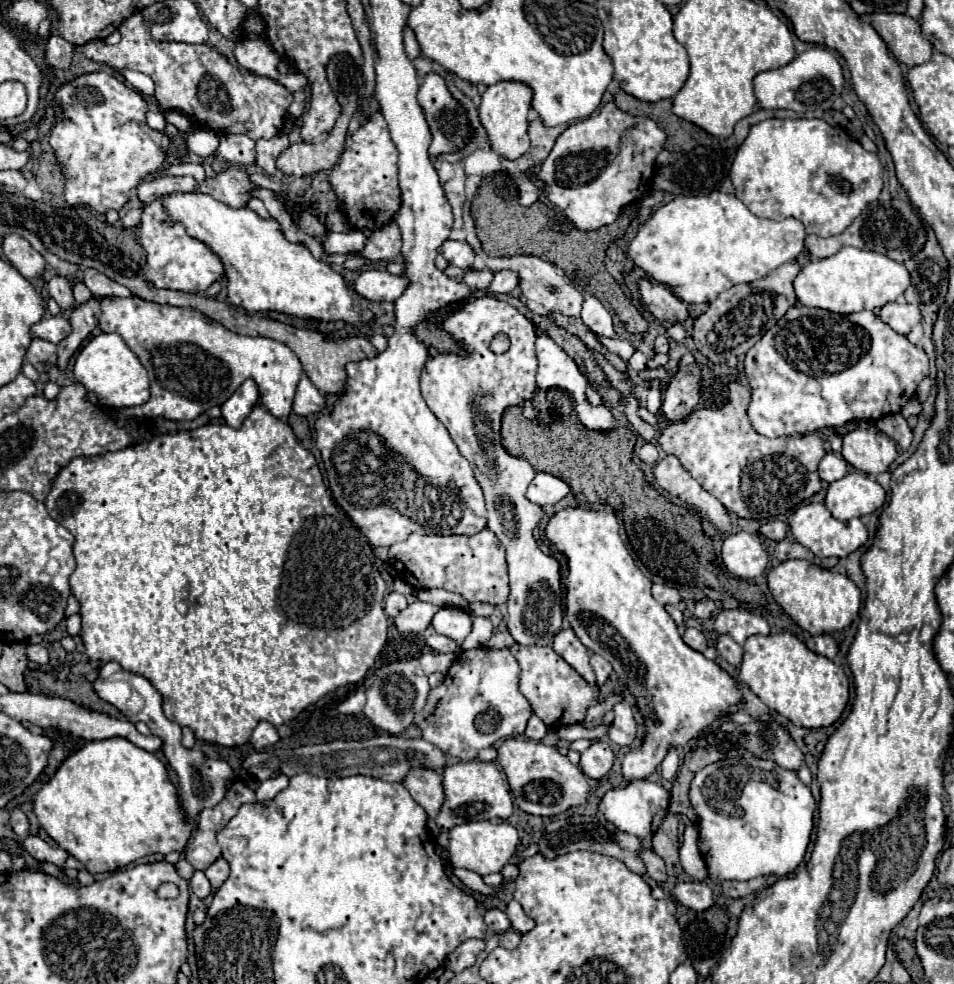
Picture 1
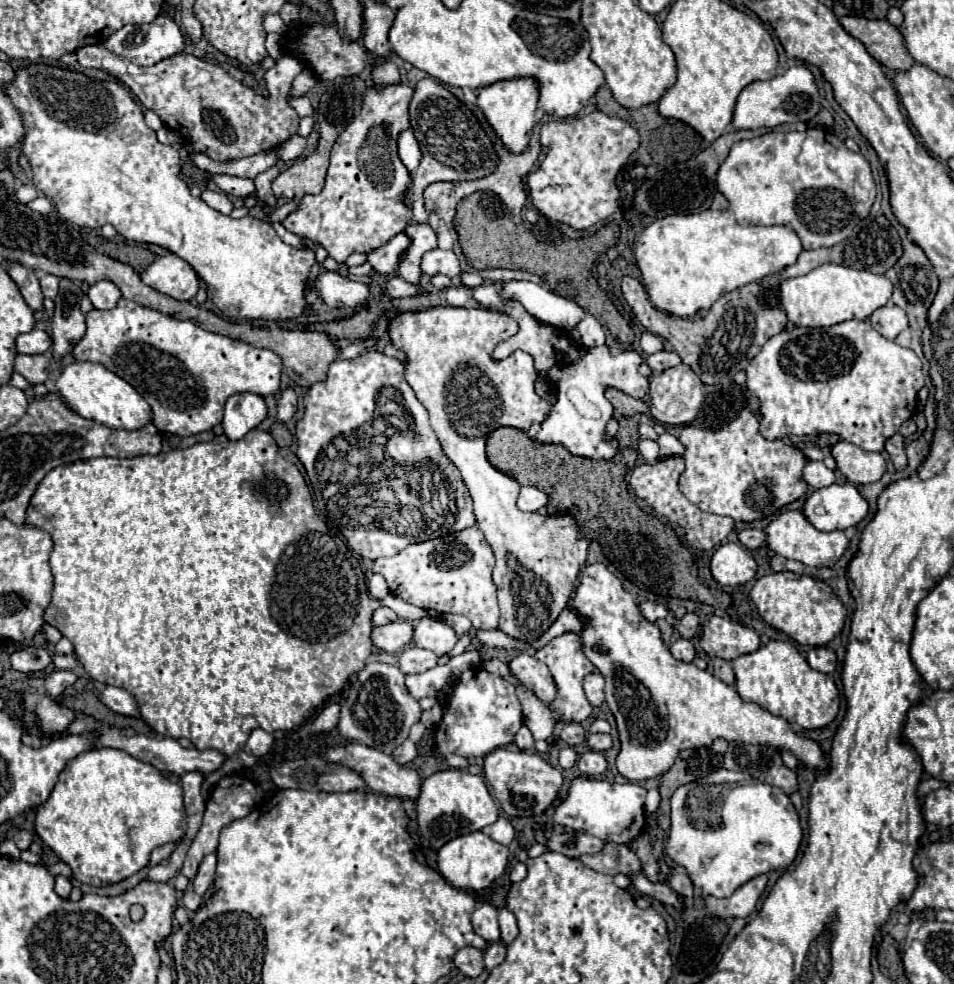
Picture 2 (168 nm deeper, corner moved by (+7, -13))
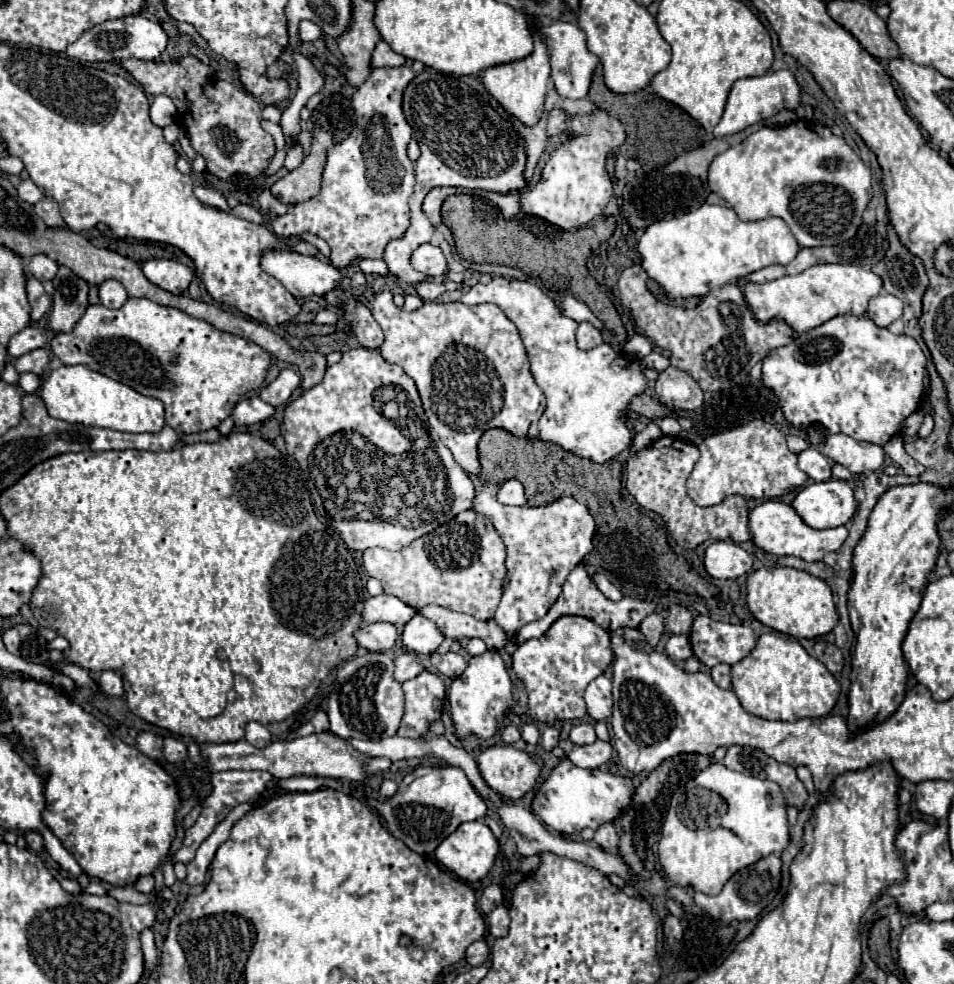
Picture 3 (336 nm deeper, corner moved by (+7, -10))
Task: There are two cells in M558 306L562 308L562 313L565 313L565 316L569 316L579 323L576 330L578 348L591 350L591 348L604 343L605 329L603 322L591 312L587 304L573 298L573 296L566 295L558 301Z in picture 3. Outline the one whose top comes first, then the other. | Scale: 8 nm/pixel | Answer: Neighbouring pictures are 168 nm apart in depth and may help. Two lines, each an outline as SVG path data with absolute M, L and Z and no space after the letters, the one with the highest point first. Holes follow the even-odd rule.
M566 295L566 297L562 297L562 299L558 301L558 306L562 308L562 313L565 313L565 316L573 318L575 322L589 322L597 330L605 332L603 322L591 312L589 306L573 298L573 296Z
M589 322L579 323L576 330L576 342L581 350L591 350L604 343L604 332L597 330Z

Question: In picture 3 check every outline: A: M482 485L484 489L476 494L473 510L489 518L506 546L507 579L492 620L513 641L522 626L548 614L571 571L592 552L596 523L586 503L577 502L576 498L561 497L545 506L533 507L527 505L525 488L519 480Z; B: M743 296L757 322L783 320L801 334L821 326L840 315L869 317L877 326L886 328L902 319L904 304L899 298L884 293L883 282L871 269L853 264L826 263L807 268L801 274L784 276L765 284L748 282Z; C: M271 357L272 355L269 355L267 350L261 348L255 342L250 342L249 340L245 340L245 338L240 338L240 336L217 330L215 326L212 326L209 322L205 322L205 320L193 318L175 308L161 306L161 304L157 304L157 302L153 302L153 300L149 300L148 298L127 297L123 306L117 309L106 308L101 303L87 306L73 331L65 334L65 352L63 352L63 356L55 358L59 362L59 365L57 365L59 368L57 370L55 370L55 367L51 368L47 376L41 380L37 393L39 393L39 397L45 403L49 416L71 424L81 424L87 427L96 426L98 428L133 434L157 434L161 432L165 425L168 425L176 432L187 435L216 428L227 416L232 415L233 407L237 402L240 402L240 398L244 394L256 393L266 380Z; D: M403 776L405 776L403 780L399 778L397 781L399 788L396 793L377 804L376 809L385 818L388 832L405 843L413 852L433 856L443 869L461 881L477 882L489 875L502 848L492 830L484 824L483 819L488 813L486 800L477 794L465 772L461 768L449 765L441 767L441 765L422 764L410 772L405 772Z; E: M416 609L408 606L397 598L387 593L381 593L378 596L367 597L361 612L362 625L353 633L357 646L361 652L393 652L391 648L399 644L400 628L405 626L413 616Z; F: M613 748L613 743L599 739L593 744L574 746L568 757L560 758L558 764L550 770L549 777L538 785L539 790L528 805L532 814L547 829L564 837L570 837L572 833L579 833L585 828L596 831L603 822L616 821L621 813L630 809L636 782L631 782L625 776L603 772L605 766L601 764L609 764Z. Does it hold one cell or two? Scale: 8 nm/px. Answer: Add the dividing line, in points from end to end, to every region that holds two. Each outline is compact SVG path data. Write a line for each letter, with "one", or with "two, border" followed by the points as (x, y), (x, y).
A: two, border (499, 485), (495, 494), (499, 501), (511, 505), (526, 505)
B: two, border (882, 293), (875, 295), (867, 303), (865, 315)
C: two, border (59, 364), (84, 364), (145, 395), (157, 397), (162, 401), (166, 424)
D: two, border (482, 820), (463, 821), (434, 850), (433, 855)
E: two, border (362, 624), (386, 622), (399, 628)
F: two, border (568, 757), (574, 765), (580, 767), (602, 768)

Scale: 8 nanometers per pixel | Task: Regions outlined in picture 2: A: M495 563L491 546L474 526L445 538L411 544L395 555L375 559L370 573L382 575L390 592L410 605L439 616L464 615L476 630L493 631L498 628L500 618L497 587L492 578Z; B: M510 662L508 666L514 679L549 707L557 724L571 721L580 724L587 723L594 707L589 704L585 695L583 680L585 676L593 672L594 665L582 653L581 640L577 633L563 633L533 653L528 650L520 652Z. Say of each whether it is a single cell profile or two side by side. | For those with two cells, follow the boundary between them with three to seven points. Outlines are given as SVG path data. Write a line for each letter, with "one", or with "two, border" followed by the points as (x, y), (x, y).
A: one
B: two, border (532, 654), (548, 668), (556, 686), (556, 696), (549, 707)

